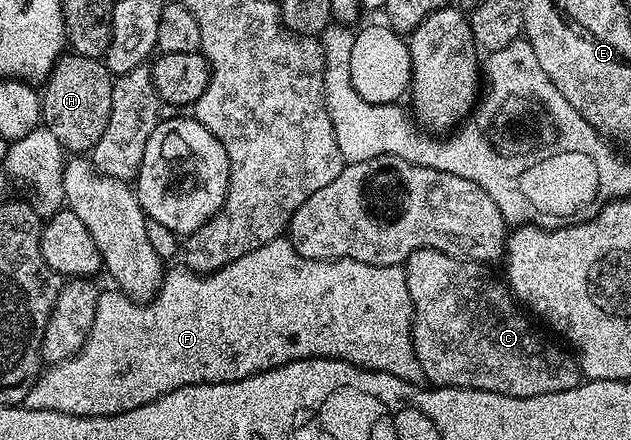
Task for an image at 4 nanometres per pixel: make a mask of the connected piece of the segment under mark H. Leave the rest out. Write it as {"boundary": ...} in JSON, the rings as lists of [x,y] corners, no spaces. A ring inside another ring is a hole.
{"boundary":[[[64,53],[55,61],[51,75],[41,86],[43,121],[46,133],[51,134],[75,156],[86,155],[101,140],[109,124],[109,108],[113,108],[113,75],[106,61]]]}

